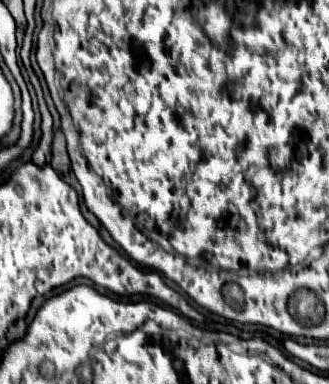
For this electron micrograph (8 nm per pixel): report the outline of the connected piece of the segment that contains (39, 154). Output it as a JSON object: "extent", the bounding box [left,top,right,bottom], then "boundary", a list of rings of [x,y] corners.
{"extent":[33,104,53,166],"boundary":[[[45,104],[41,108],[41,114],[43,114],[43,122],[41,122],[43,138],[41,138],[41,144],[37,146],[37,150],[33,152],[35,166],[47,166],[47,164],[51,164],[51,158],[53,158],[53,118]]]}

